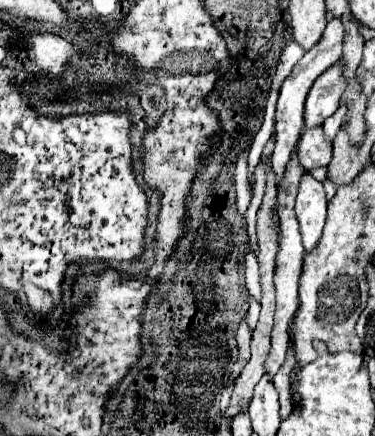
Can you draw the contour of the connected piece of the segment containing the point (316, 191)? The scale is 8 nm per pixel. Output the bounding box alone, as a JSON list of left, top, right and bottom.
[296,172,326,252]

